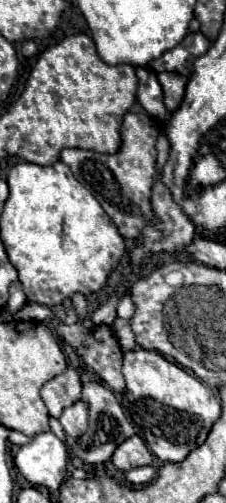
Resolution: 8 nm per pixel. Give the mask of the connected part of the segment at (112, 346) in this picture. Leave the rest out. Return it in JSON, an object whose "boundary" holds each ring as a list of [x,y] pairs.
{"boundary":[[[77,323],[77,325],[59,325],[57,333],[77,349],[79,357],[83,359],[85,365],[89,365],[113,391],[123,391],[125,389],[125,379],[121,373],[121,361],[123,361],[123,351],[117,345],[117,339],[113,335],[113,331],[107,325],[97,327],[93,333],[85,333],[85,329]]]}

